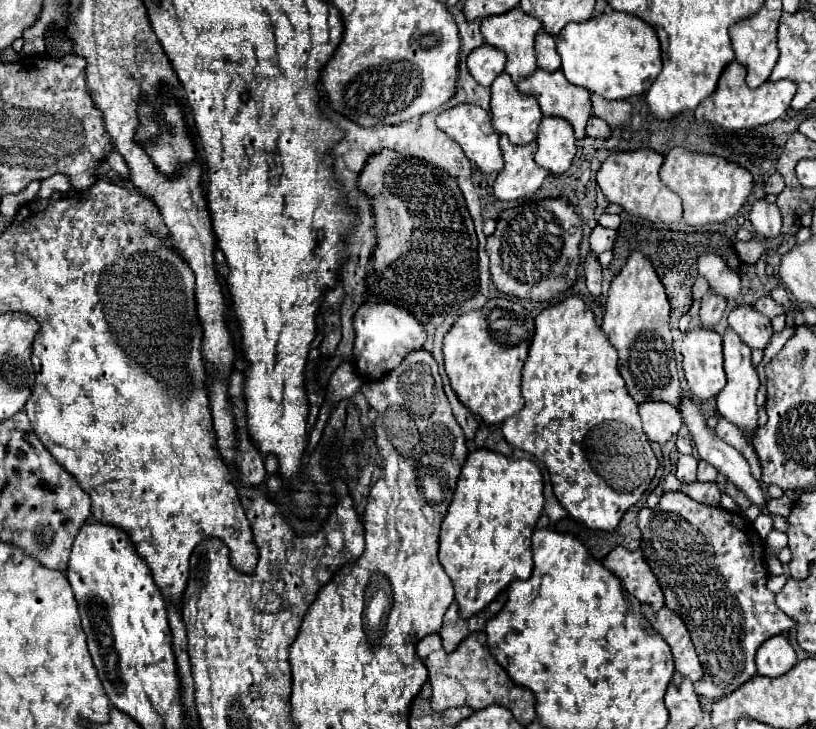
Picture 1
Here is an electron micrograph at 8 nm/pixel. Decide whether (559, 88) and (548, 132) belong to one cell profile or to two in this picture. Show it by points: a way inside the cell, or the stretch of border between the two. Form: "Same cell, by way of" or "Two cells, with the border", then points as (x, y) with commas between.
Two cells, with the border (544, 117), (557, 117), (562, 118), (563, 120), (567, 120), (567, 122), (569, 122), (569, 124), (571, 124), (572, 126), (576, 140)

